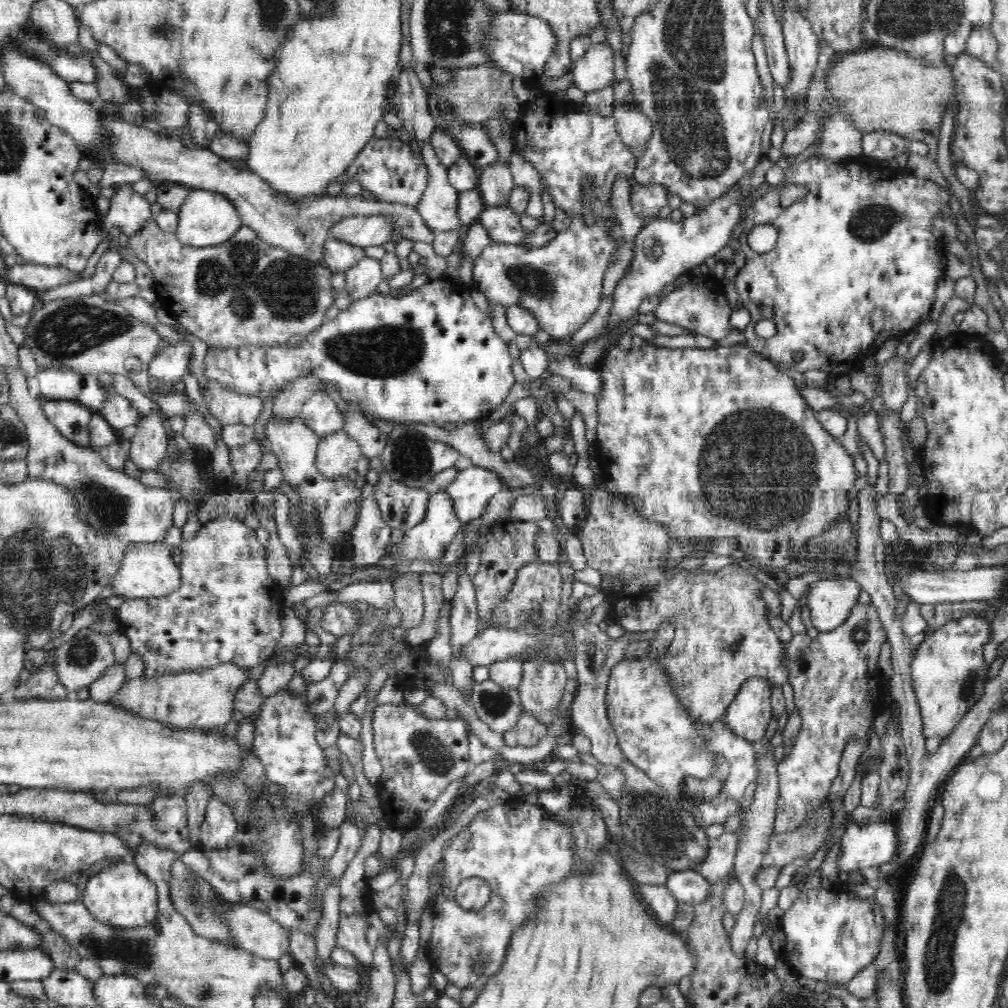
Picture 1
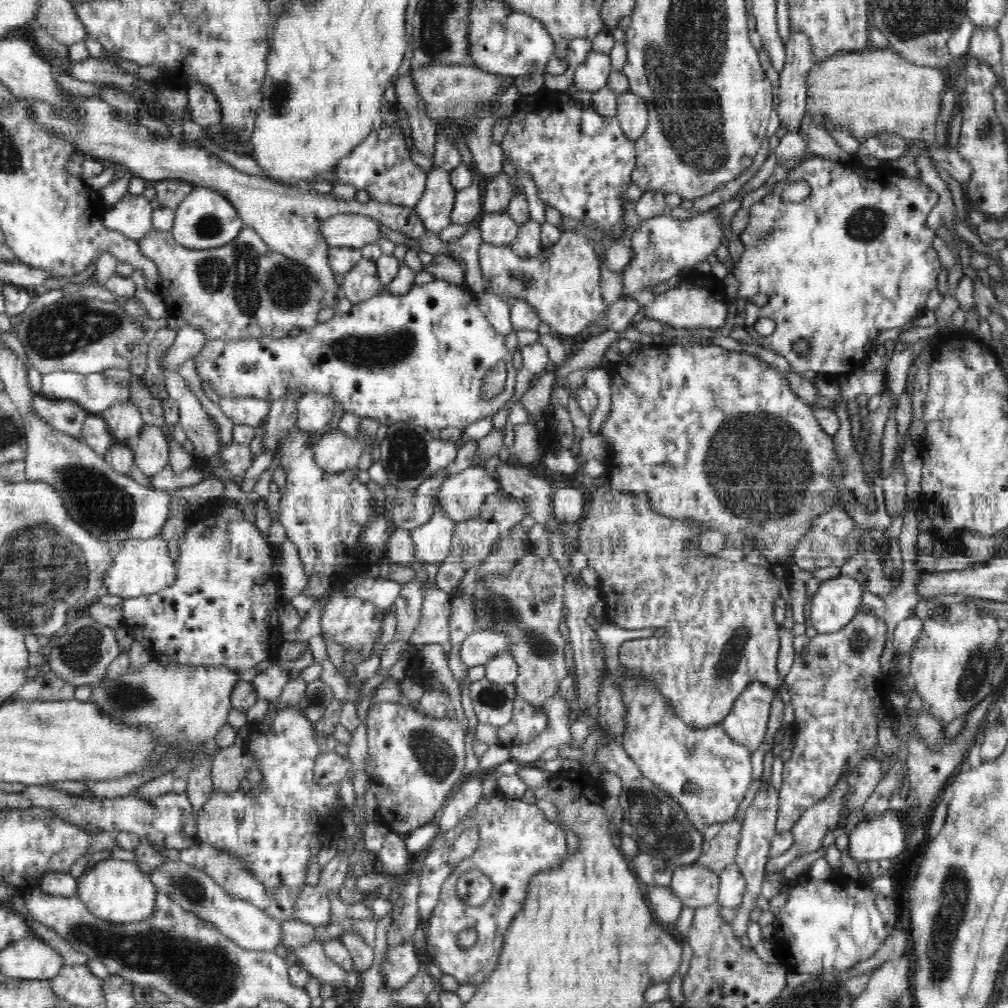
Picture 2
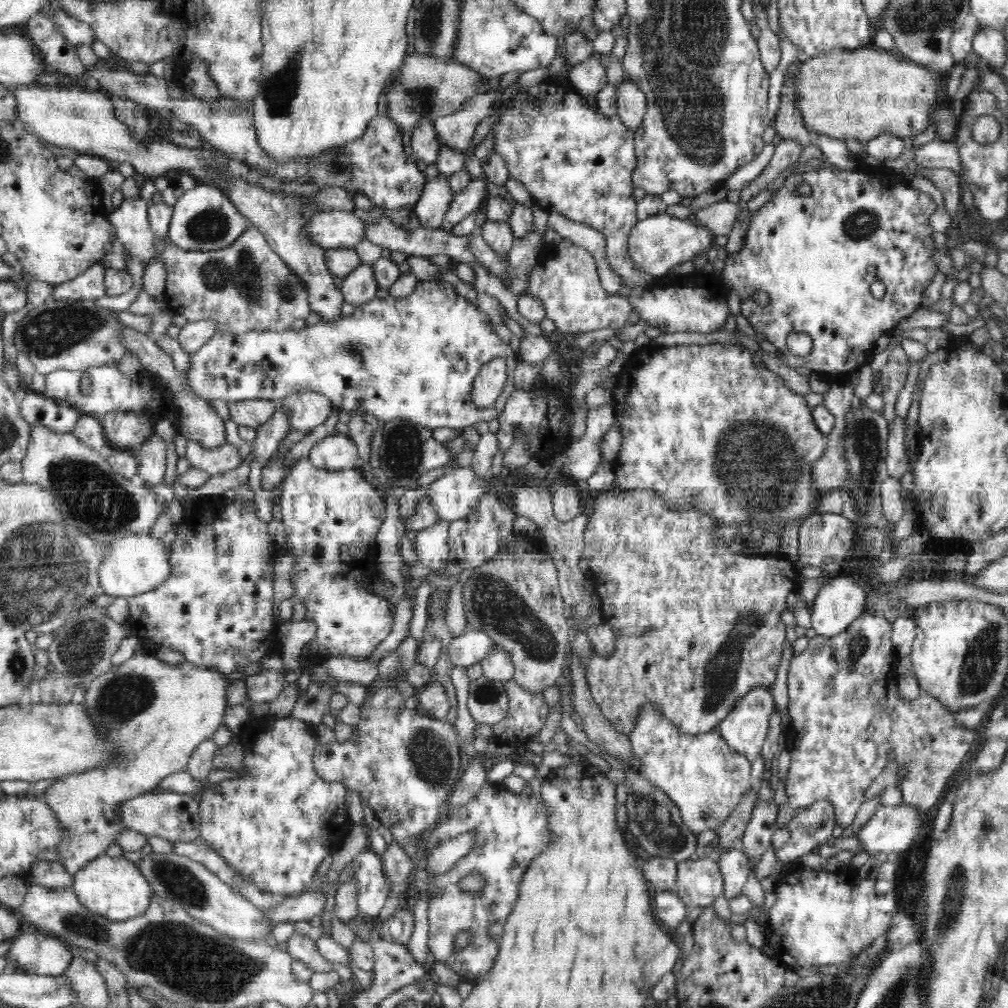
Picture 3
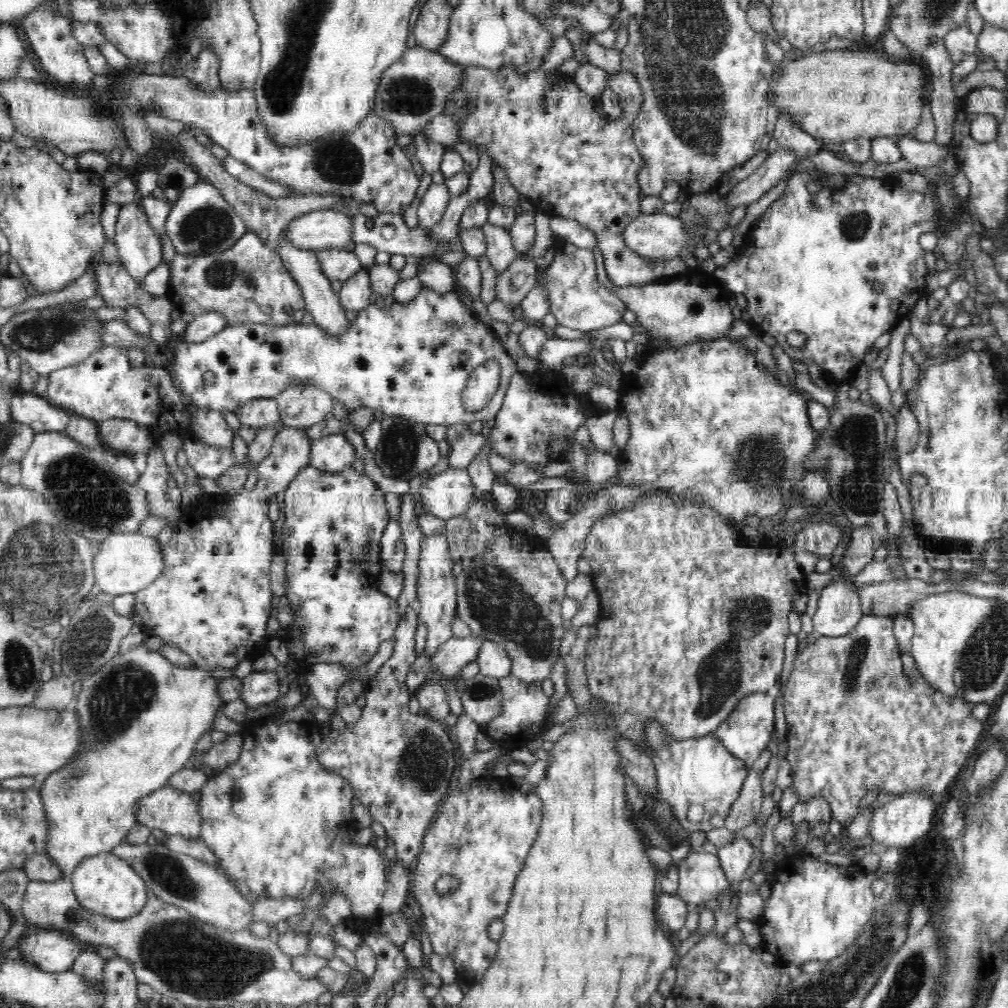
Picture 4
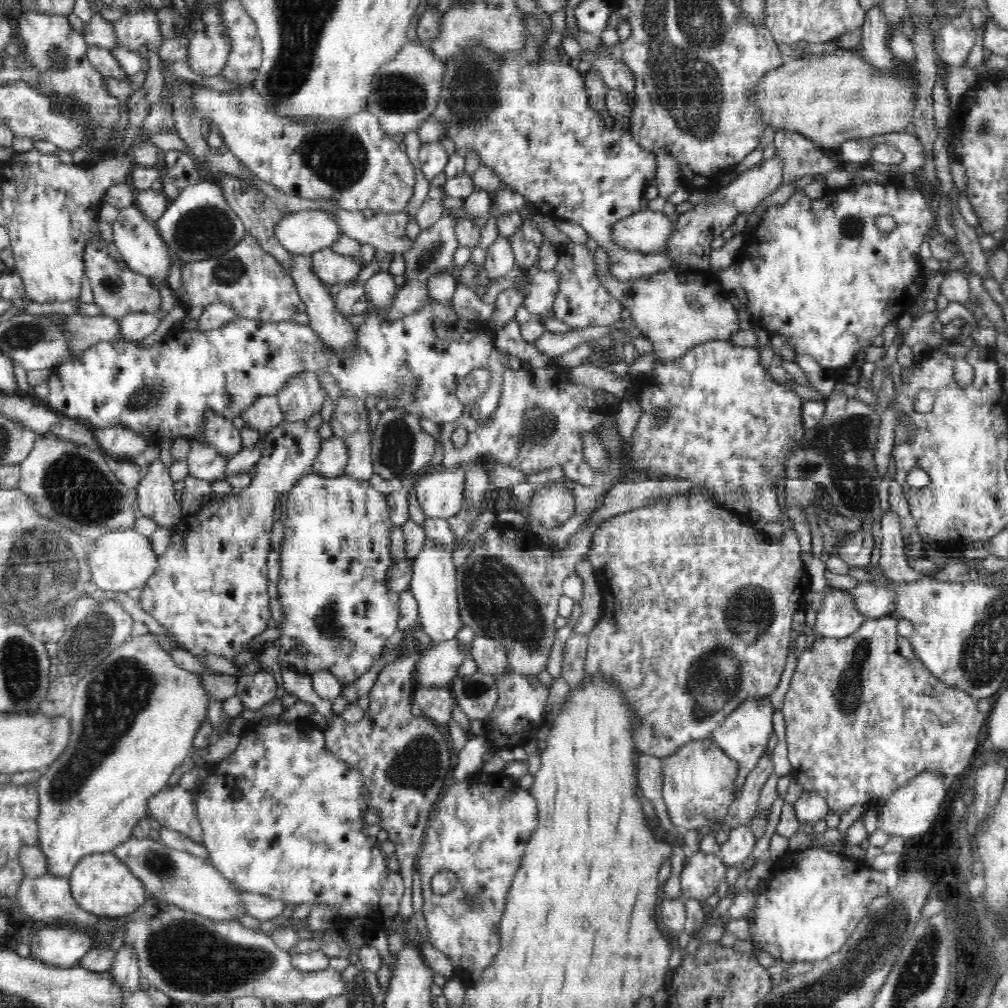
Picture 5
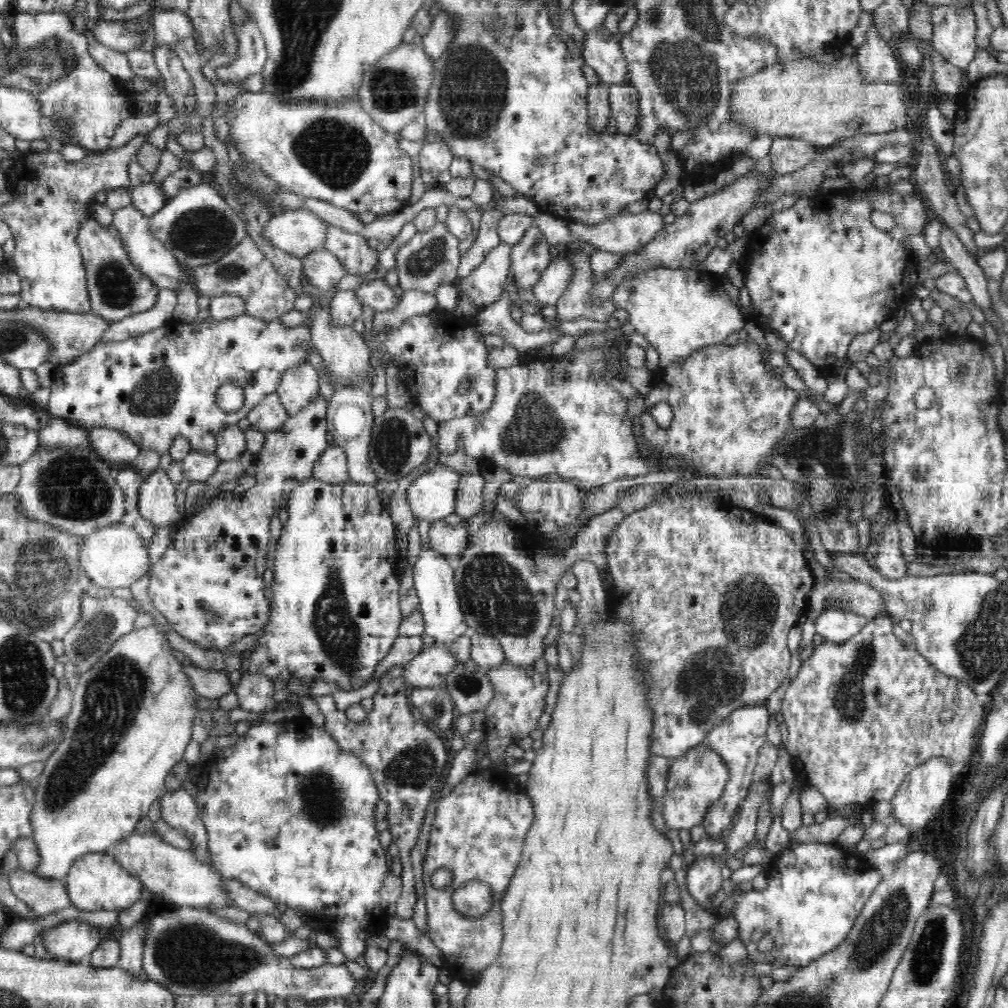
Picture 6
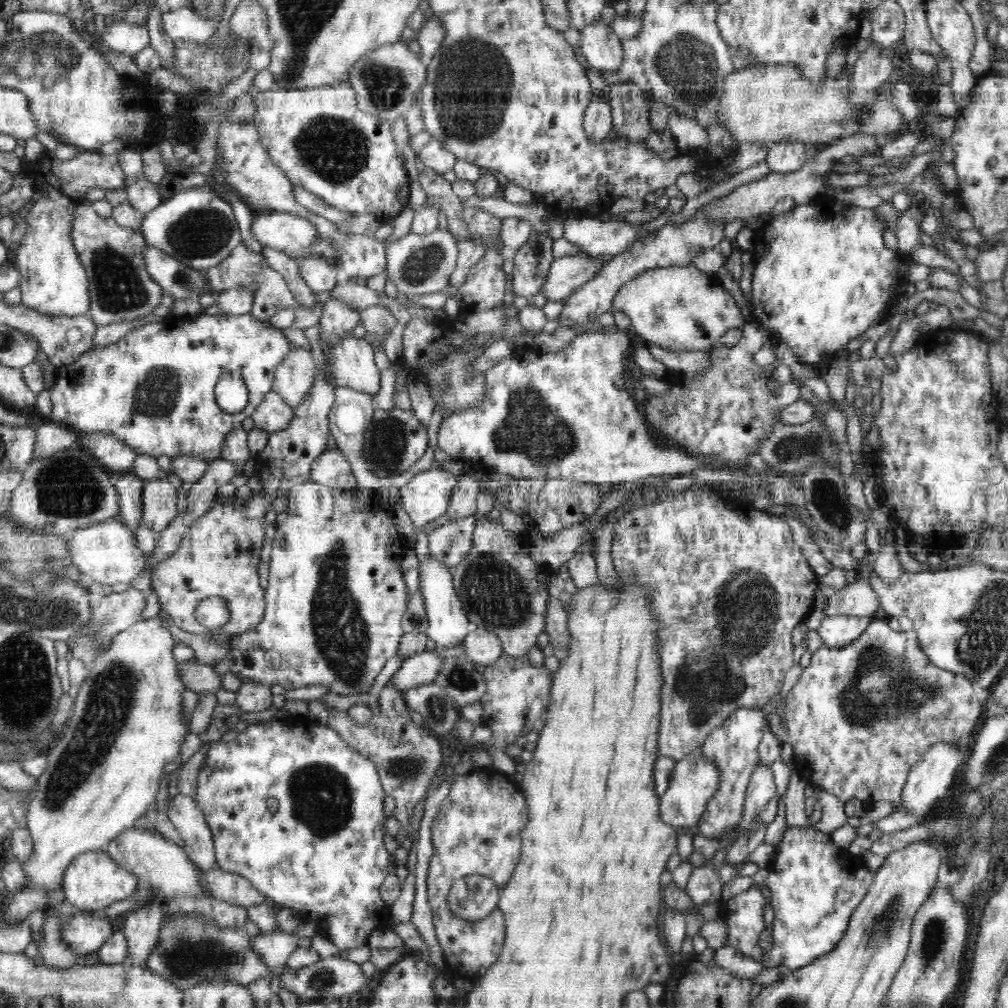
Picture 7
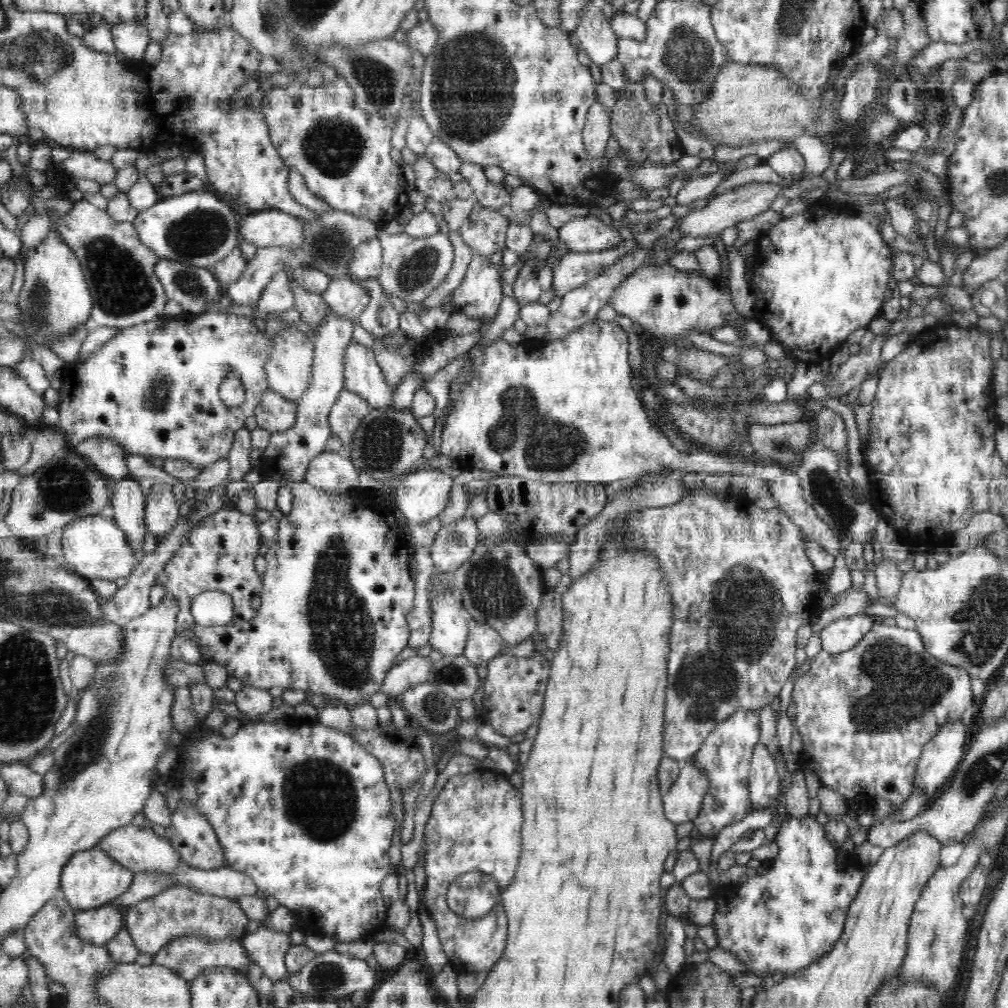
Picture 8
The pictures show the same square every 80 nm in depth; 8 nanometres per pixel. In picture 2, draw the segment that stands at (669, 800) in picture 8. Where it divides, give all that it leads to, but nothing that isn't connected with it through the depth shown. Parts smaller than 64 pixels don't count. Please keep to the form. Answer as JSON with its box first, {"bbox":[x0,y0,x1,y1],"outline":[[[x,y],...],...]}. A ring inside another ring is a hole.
{"bbox":[618,678,753,832],"outline":[[[628,678],[618,683],[621,690],[621,701],[625,706],[625,729],[620,737],[624,750],[628,756],[638,765],[642,774],[648,780],[661,786],[670,796],[679,802],[686,812],[688,821],[703,832],[710,824],[725,823],[734,819],[744,794],[748,792],[752,784],[752,763],[750,757],[753,752],[742,744],[734,742],[726,734],[721,723],[705,728],[695,729],[686,725],[686,722],[678,718],[674,707],[670,707],[670,701],[666,701],[664,695],[658,693],[658,687],[650,681],[638,681],[639,678]]]}

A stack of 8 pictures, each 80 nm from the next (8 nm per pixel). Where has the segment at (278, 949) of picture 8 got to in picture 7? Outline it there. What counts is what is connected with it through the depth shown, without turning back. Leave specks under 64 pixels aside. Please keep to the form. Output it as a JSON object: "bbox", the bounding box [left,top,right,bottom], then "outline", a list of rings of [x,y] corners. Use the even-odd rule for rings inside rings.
{"bbox":[250,930,300,994],"outline":[[[280,930],[272,932],[272,934],[259,932],[254,936],[250,936],[250,943],[260,953],[264,963],[270,967],[270,971],[272,971],[270,988],[273,994],[278,994],[281,970],[287,964],[290,954],[300,947],[298,936],[296,933],[288,934]]]}

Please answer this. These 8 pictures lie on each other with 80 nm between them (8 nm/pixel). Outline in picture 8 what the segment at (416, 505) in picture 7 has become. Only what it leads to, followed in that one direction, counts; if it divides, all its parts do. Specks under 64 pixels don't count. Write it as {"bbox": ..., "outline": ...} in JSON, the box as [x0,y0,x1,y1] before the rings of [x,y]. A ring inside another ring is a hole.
{"bbox":[394,469,453,528],"outline":[[[438,469],[414,471],[394,488],[396,508],[416,528],[445,509],[453,489],[452,480],[452,476]]]}

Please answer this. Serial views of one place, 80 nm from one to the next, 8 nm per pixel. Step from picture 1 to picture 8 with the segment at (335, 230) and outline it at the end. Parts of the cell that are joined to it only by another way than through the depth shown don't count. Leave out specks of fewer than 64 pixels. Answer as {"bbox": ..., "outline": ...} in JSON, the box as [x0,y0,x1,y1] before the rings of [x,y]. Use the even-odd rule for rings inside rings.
{"bbox":[239,210,304,248],"outline":[[[281,210],[256,211],[241,219],[239,233],[256,247],[298,248],[304,242],[304,223]]]}

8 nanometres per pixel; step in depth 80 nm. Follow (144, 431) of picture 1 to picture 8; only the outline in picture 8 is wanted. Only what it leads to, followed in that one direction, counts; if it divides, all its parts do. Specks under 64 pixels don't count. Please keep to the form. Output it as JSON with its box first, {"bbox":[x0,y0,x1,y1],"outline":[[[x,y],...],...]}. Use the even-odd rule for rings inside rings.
{"bbox":[145,483,180,541],"outline":[[[154,483],[146,493],[145,503],[146,529],[161,541],[176,526],[180,517],[172,485]]]}

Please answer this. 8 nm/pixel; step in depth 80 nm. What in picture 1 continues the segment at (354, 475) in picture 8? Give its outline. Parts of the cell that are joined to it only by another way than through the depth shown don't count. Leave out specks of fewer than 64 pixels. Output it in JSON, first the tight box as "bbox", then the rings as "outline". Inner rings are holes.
{"bbox":[315,430,361,479],"outline":[[[339,430],[318,442],[315,465],[327,479],[342,479],[356,469],[361,457],[360,445],[346,431]]]}

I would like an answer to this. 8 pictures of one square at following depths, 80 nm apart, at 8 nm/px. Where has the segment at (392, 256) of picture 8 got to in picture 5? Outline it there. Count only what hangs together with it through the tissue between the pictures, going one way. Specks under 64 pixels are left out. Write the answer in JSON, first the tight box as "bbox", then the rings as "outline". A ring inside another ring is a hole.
{"bbox":[403,214,458,284],"outline":[[[446,214],[441,216],[430,228],[421,230],[416,237],[414,246],[404,252],[403,259],[405,260],[405,277],[406,281],[420,280],[422,283],[427,284],[427,280],[438,271],[446,270],[452,275],[454,270],[453,256],[456,248],[458,247],[456,227],[454,227],[456,217],[454,214]]]}

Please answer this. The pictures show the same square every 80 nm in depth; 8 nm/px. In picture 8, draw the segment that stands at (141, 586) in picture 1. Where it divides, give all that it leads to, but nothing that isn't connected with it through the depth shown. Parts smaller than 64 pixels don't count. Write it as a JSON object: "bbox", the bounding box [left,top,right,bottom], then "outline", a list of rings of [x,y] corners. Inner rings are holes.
{"bbox":[62,514,140,582],"outline":[[[109,514],[78,518],[66,526],[62,536],[64,557],[76,572],[84,578],[107,580],[115,582],[118,578],[128,579],[140,562],[135,552],[125,538],[123,531]]]}

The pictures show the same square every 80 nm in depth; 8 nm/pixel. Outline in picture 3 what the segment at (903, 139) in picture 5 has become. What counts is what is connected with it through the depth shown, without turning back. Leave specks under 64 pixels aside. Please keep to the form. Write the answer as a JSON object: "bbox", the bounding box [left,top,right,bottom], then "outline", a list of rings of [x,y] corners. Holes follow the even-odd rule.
{"bbox":[908,140,965,175],"outline":[[[934,140],[918,148],[909,147],[908,142],[908,150],[912,150],[914,161],[918,165],[926,168],[947,168],[958,175],[964,172],[965,166],[960,161],[958,147],[953,141]]]}

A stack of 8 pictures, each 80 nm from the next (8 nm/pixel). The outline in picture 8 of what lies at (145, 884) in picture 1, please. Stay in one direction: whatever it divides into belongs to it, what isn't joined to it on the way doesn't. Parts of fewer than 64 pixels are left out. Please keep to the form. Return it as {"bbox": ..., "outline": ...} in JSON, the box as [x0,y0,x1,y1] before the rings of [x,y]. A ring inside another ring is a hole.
{"bbox":[60,847,134,910],"outline":[[[94,847],[74,854],[66,862],[66,866],[62,868],[60,894],[75,910],[94,909],[122,896],[132,884],[132,878],[134,873],[129,868],[111,859],[102,849]]]}

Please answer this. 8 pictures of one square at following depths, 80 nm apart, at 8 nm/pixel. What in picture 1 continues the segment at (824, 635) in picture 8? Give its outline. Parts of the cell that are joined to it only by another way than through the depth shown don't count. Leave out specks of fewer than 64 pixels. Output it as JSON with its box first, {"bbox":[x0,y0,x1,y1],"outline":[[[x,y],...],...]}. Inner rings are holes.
{"bbox":[804,578,861,633],"outline":[[[852,578],[813,582],[804,600],[813,626],[820,633],[840,626],[859,604],[860,592],[861,586]]]}

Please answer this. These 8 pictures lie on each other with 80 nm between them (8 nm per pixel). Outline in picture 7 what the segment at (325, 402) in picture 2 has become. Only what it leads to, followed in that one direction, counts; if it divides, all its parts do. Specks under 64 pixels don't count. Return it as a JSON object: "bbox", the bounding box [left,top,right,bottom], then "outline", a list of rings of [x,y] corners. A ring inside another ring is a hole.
{"bbox":[273,344,317,408],"outline":[[[290,344],[290,354],[274,370],[273,390],[292,408],[300,406],[316,382],[317,368],[310,352]]]}

